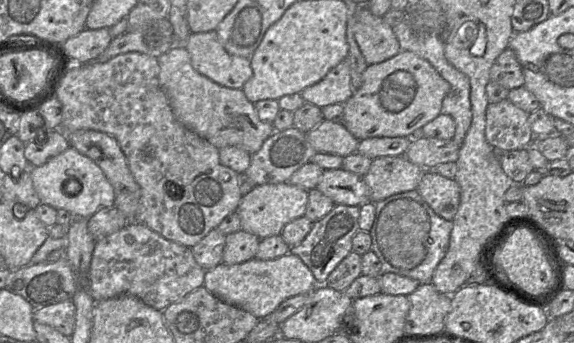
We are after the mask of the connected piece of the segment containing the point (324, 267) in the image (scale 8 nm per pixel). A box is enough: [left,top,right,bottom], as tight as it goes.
[291,205,360,285]

